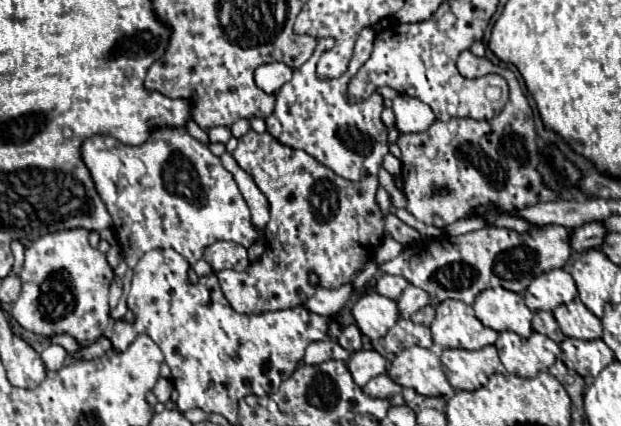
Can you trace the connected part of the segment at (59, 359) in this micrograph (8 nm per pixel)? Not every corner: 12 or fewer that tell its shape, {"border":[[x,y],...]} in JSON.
{"border":[[49,344],[41,358],[47,370],[59,370],[65,360],[65,348]]}

